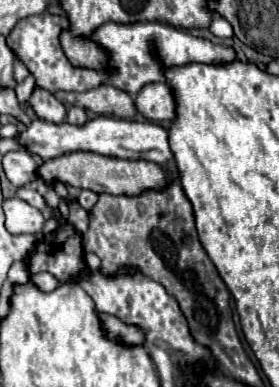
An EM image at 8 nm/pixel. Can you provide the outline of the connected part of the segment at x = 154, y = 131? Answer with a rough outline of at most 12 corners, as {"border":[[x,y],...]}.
{"border":[[96,117],[34,119],[18,141],[44,161],[94,151],[172,161],[168,129]]}

